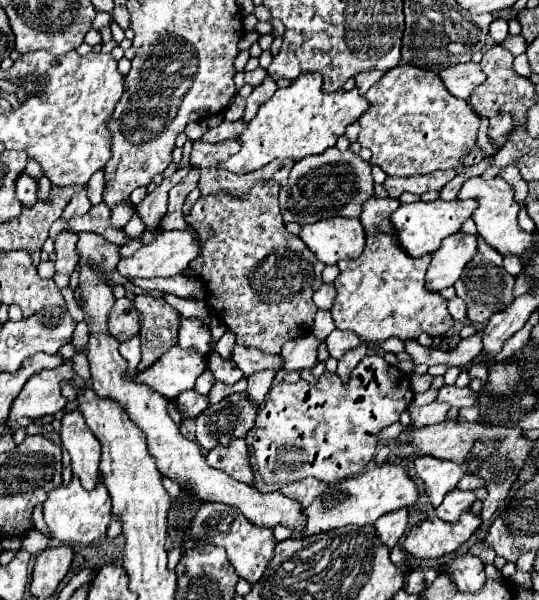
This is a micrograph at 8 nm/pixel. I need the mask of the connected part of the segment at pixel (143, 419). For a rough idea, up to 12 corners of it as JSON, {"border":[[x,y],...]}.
{"border":[[78,233],[92,389],[124,407],[164,477],[252,523],[302,533],[300,503],[206,463],[168,401],[126,379],[108,333],[118,247]]}

